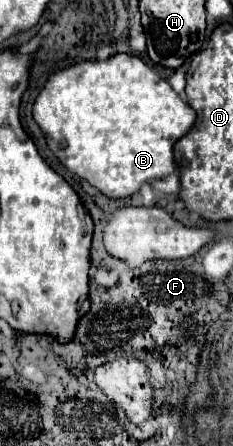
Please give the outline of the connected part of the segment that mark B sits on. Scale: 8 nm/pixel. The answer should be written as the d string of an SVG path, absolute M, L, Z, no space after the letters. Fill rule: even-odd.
M119 53L105 61L83 61L53 73L33 105L33 119L41 127L49 149L73 173L89 181L111 199L135 195L141 185L177 173L173 145L189 133L197 113L177 95L171 85L147 67L137 55Z

